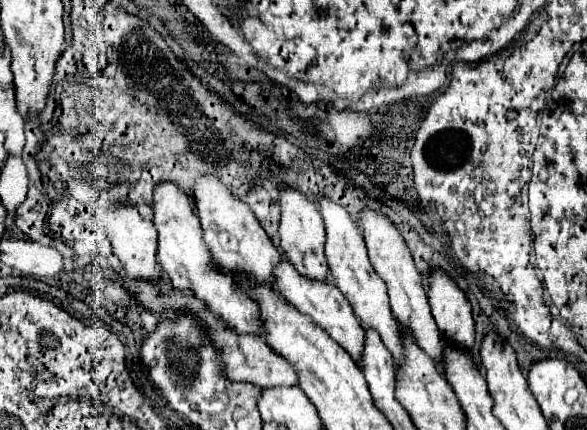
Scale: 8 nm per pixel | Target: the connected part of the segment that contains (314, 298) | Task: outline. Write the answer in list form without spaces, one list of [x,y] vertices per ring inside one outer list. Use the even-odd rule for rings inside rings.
[[[282,259],[282,263],[274,269],[274,277],[278,279],[278,283],[274,283],[278,287],[278,291],[288,299],[290,305],[294,305],[300,313],[312,317],[312,321],[322,327],[336,343],[340,343],[354,361],[362,359],[362,351],[364,351],[364,343],[366,343],[366,333],[362,329],[362,325],[358,323],[350,303],[344,299],[344,295],[332,285],[332,283],[314,283],[310,279],[304,279],[286,259]]]

